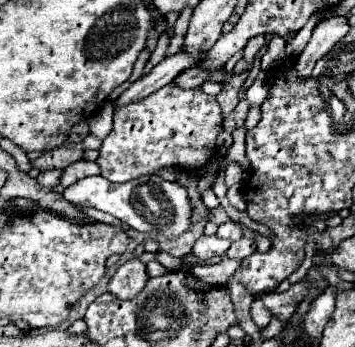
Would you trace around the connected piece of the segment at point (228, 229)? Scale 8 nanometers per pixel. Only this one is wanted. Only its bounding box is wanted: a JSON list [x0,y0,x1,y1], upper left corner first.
[217,222,243,240]

